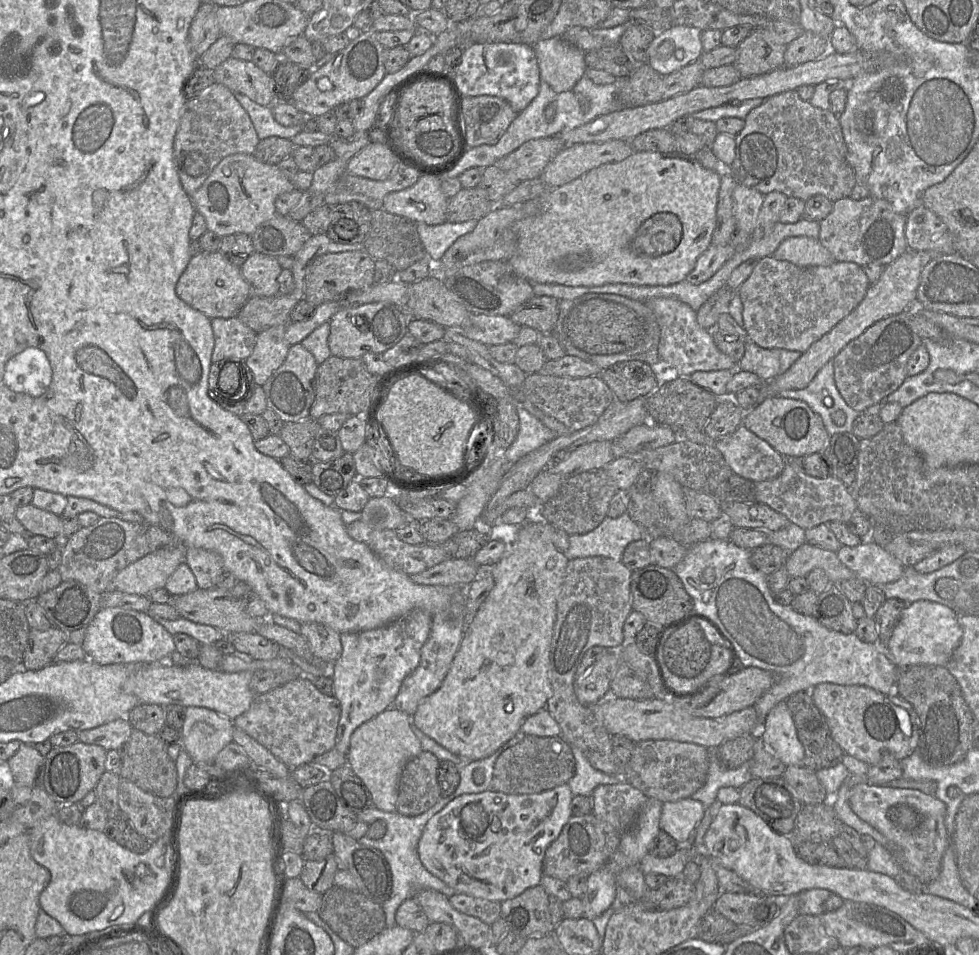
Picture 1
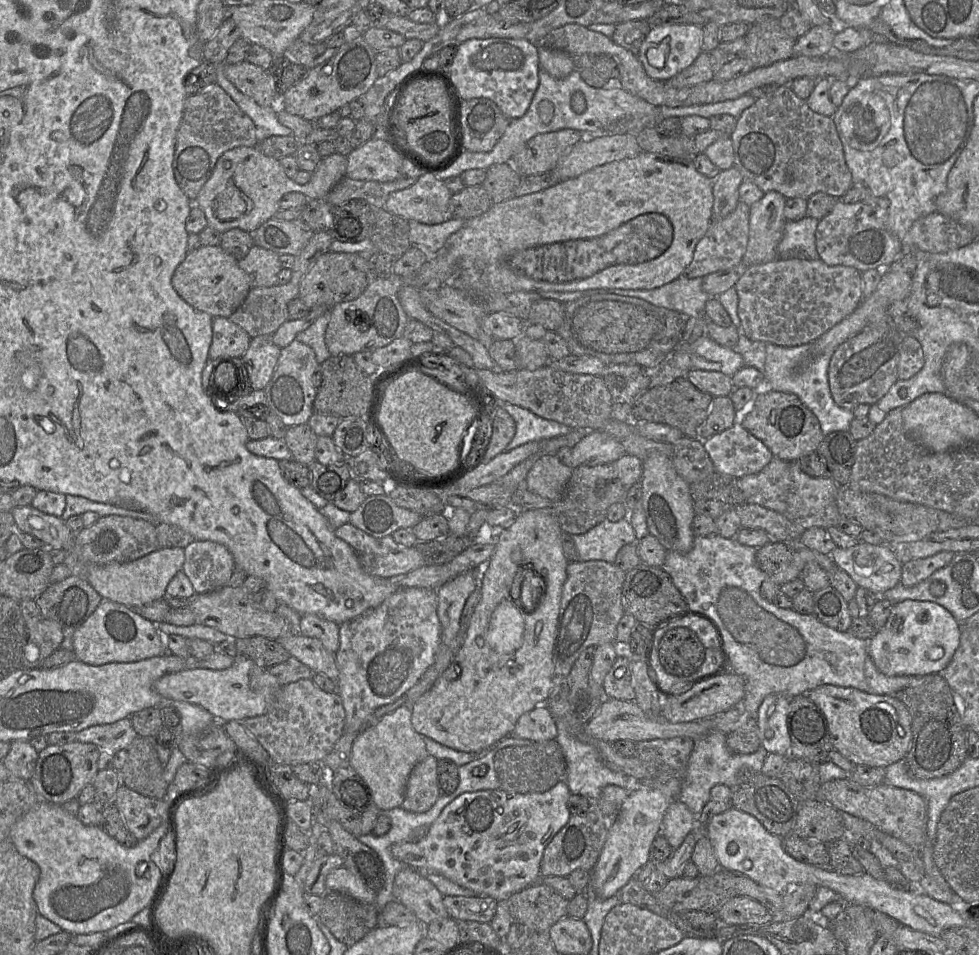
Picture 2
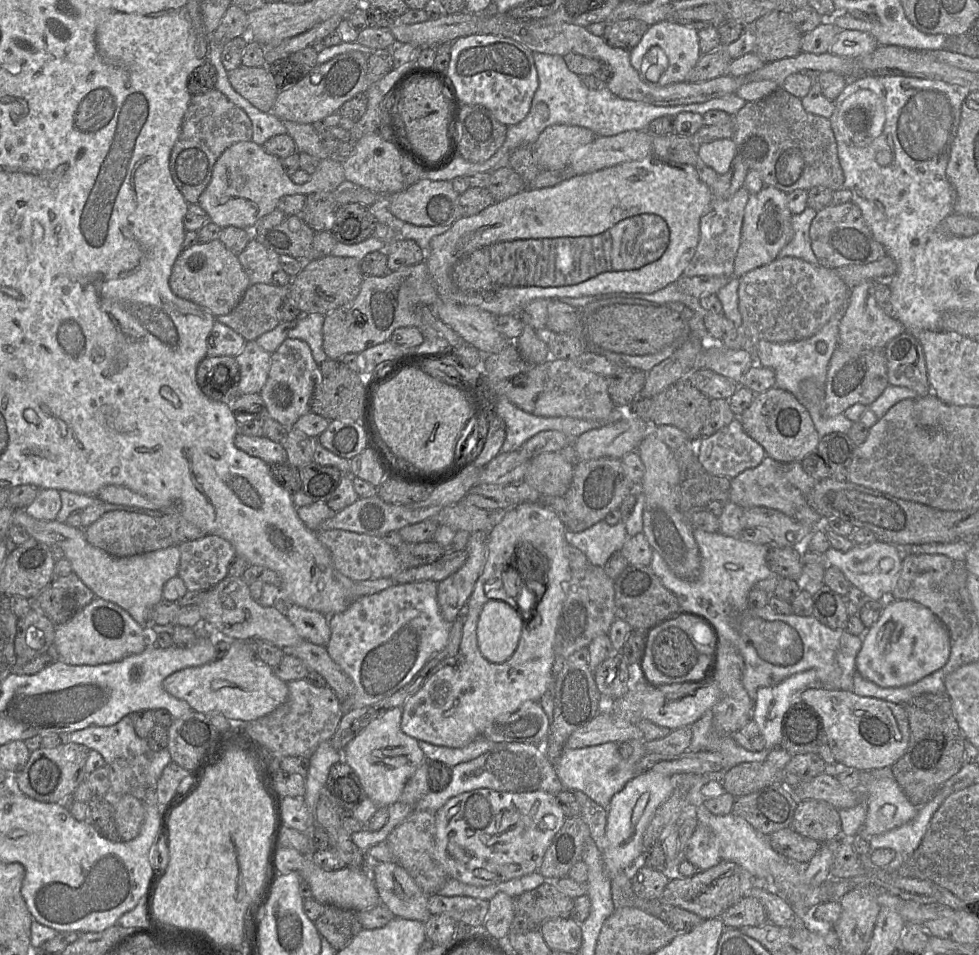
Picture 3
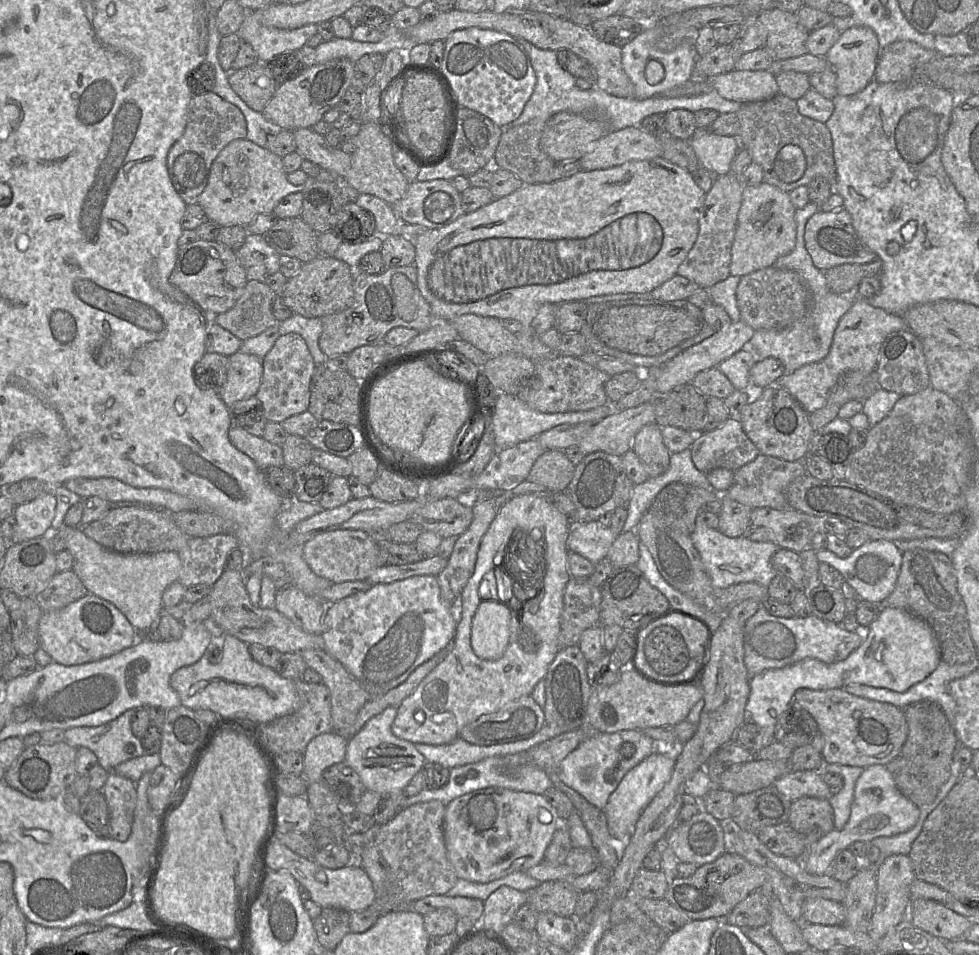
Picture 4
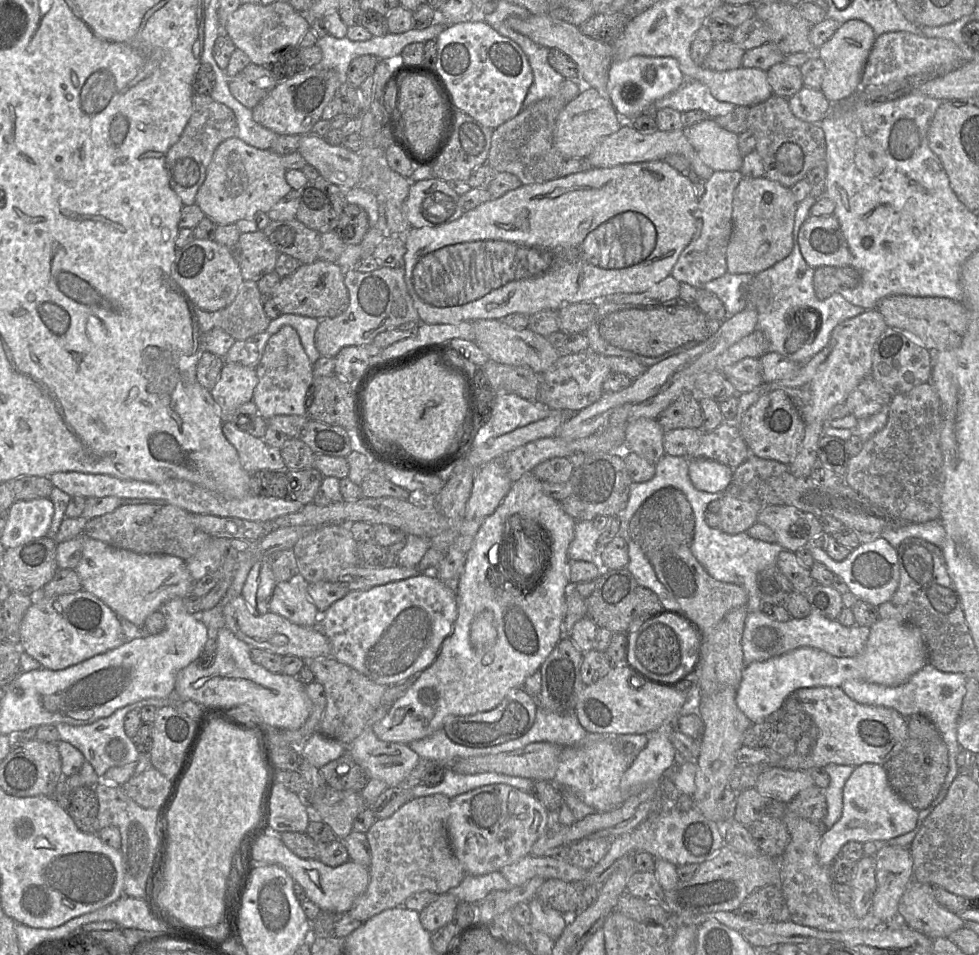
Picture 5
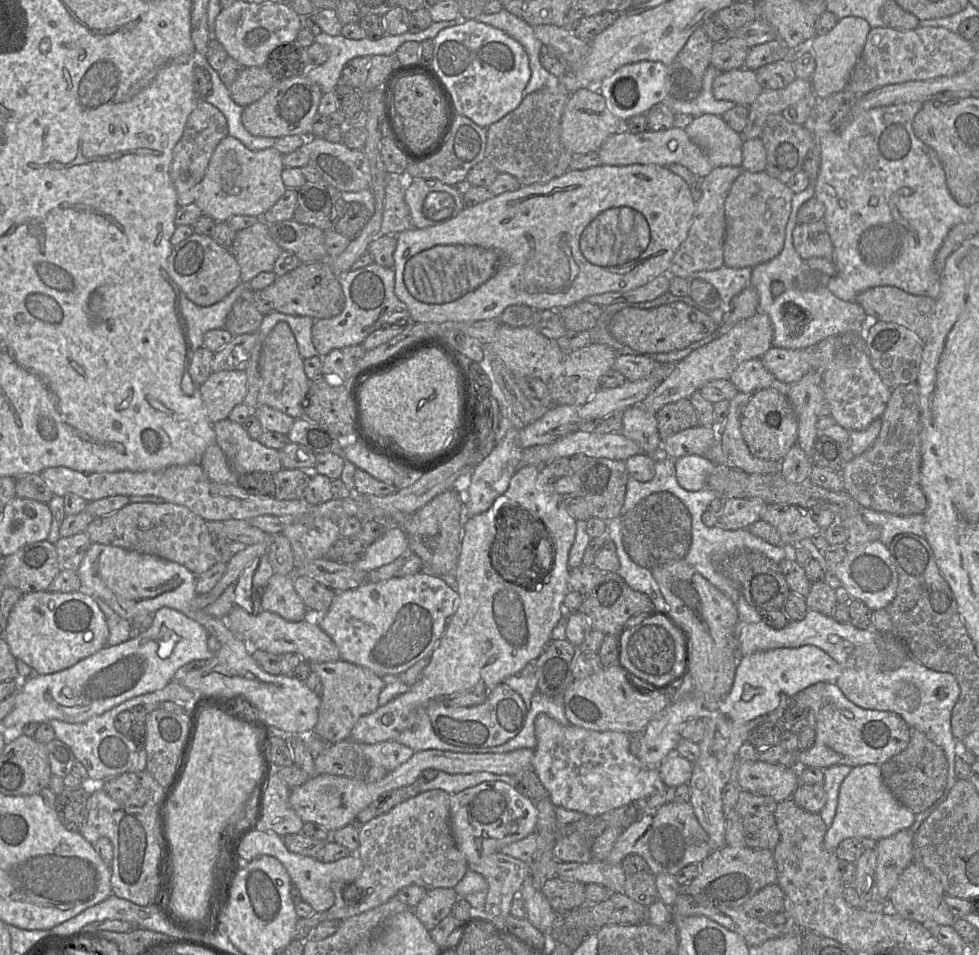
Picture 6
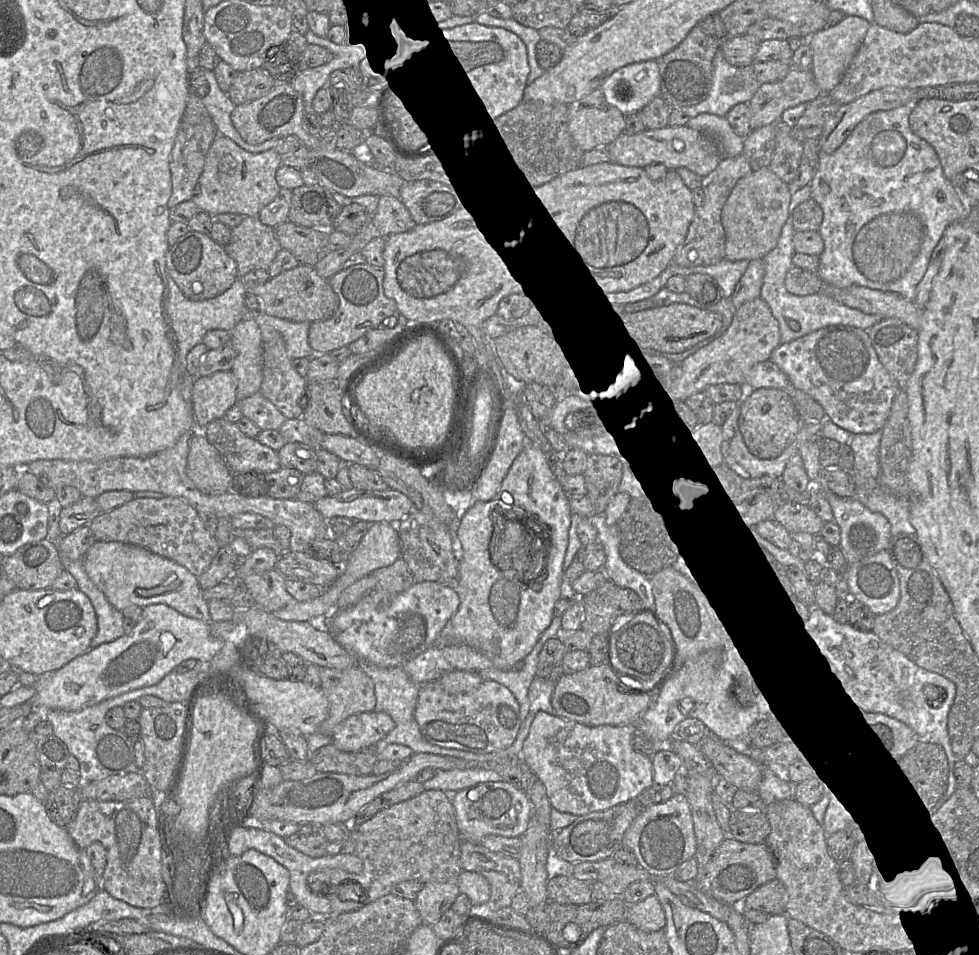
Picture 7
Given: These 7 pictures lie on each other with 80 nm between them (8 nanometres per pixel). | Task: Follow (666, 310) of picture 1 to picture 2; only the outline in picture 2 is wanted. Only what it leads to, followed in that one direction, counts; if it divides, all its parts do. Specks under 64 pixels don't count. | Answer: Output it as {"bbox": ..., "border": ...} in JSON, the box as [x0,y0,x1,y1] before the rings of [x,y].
{"bbox":[690,335,745,377],"border":[[[708,335],[690,346],[691,369],[718,371],[732,377],[745,366],[742,356],[733,348],[717,344]]]}

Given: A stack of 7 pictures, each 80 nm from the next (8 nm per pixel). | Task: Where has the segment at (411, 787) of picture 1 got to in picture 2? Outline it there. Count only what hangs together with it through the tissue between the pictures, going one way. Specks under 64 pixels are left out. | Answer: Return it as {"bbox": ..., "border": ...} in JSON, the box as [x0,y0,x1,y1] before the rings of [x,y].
{"bbox":[401,755,439,812],"border":[[[428,755],[411,771],[404,793],[401,807],[409,812],[427,812],[436,803],[439,794],[438,760]]]}

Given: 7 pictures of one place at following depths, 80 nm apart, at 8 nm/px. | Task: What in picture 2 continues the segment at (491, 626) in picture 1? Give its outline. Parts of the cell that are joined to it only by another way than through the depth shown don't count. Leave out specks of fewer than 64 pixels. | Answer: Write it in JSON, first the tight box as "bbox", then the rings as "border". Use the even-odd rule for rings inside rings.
{"bbox":[411,510,569,753],"border":[[[524,510],[500,534],[491,558],[480,569],[480,600],[458,653],[432,688],[411,705],[411,723],[417,733],[454,750],[481,753],[509,736],[524,713],[545,704],[551,692],[553,649],[569,563],[563,552],[561,533],[562,528],[550,510]],[[512,599],[524,619],[523,643],[512,653],[499,654],[487,642],[489,623],[496,607]]]}

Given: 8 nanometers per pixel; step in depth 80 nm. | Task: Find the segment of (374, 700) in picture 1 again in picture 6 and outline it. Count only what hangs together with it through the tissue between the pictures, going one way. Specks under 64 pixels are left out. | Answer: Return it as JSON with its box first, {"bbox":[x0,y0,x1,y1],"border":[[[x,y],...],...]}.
{"bbox":[319,571,458,677],"border":[[[421,571],[416,574],[407,575],[404,577],[394,576],[391,579],[379,583],[364,582],[356,588],[337,592],[329,609],[322,615],[322,618],[319,620],[319,626],[332,638],[332,640],[337,645],[340,651],[341,660],[367,668],[379,677],[398,676],[412,667],[419,660],[432,655],[438,641],[446,630],[449,620],[454,615],[457,605],[458,592],[448,579],[444,579],[441,576],[430,572]]]}

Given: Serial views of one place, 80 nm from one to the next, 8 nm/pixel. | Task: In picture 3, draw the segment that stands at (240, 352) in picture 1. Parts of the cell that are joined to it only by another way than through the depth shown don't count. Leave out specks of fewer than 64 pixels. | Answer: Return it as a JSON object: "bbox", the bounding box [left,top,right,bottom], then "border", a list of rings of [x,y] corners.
{"bbox":[207,321,246,356],"border":[[[216,321],[207,339],[207,356],[237,356],[246,340],[232,328]]]}

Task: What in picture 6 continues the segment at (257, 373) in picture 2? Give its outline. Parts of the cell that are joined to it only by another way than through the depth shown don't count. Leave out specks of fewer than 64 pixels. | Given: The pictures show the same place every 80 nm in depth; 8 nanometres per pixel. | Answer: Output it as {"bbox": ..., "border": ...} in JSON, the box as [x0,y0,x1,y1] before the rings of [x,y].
{"bbox":[199,370,247,422],"border":[[[244,370],[212,372],[199,386],[210,422],[228,418],[231,410],[243,403],[247,394],[247,375]]]}

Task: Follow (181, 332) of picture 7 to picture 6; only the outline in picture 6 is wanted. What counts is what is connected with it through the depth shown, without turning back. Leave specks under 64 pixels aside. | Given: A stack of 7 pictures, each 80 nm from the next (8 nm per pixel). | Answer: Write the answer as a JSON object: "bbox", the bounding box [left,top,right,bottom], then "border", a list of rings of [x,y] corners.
{"bbox":[180,282,248,349],"border":[[[240,282],[227,296],[210,306],[195,304],[181,290],[180,307],[192,349],[203,346],[203,337],[207,331],[224,327],[232,305],[248,288],[248,284]]]}

